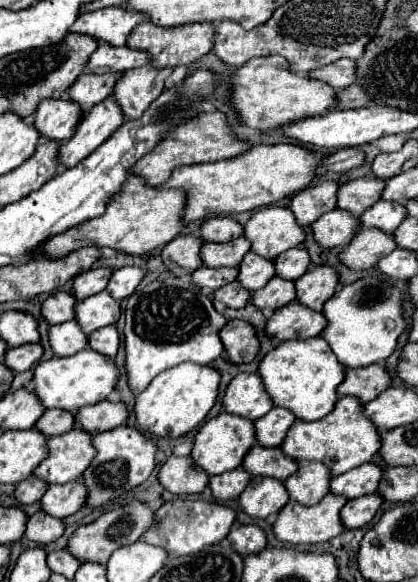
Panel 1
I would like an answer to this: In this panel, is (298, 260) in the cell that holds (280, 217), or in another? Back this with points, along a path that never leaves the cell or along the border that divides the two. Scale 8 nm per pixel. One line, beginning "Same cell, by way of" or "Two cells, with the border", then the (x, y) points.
Two cells, with the border (273, 260), (276, 259), (278, 255), (281, 255), (282, 253), (288, 251), (288, 249), (293, 249), (294, 247), (299, 247), (302, 245)

